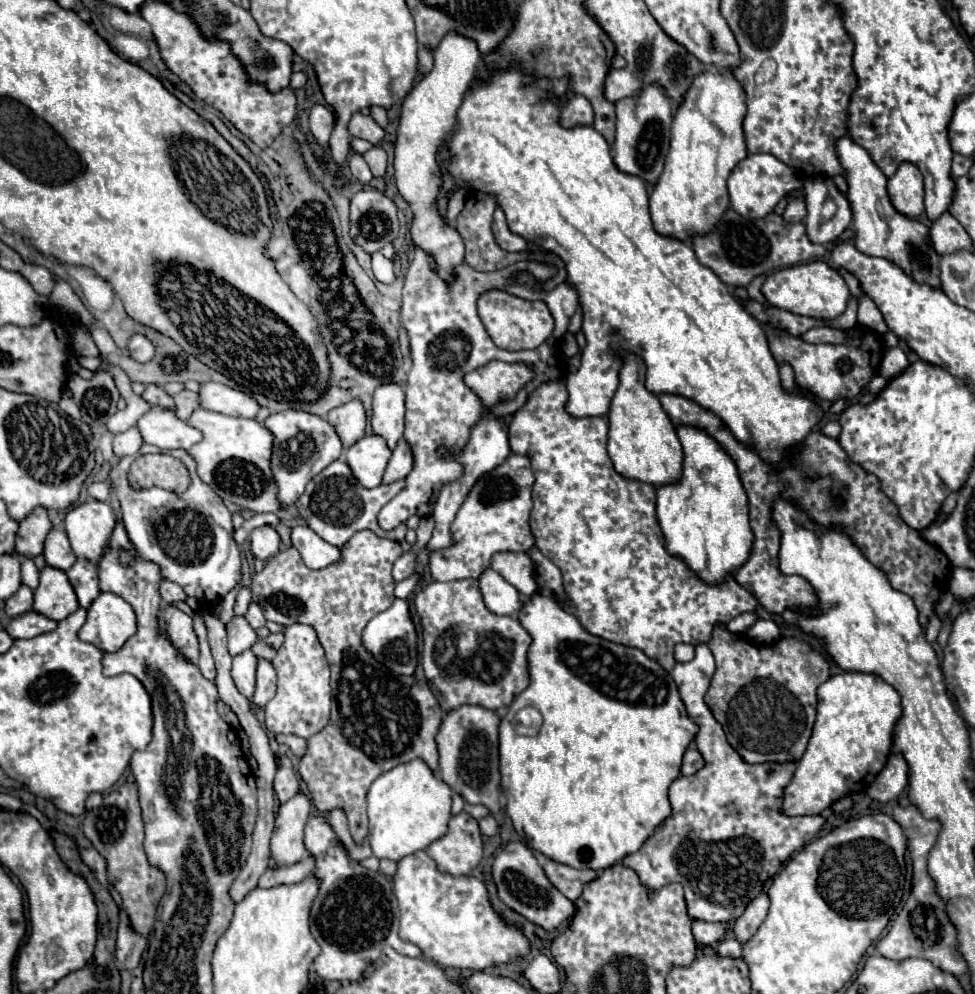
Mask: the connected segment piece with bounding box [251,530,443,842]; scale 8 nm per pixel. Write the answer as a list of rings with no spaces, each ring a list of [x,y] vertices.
[[[369,530],[357,532],[347,546],[343,548],[343,556],[337,564],[331,564],[321,570],[309,570],[305,562],[301,560],[299,552],[291,546],[279,556],[275,554],[261,572],[257,572],[251,580],[251,592],[253,602],[257,602],[265,610],[265,618],[273,620],[281,626],[291,624],[307,624],[315,628],[319,642],[325,650],[327,662],[331,666],[331,720],[329,724],[315,736],[307,740],[307,754],[299,760],[299,774],[305,780],[313,804],[321,814],[343,808],[349,818],[349,830],[355,842],[361,842],[367,836],[367,804],[365,796],[369,792],[369,786],[373,780],[391,770],[393,766],[401,762],[409,762],[413,758],[425,760],[435,772],[437,772],[437,746],[435,746],[435,734],[439,730],[439,724],[443,720],[443,710],[433,696],[431,688],[427,684],[419,684],[413,676],[397,676],[389,672],[389,668],[381,666],[373,658],[373,654],[365,648],[361,640],[361,632],[365,630],[365,624],[377,616],[377,612],[383,612],[385,608],[391,608],[395,596],[395,580],[391,576],[393,562],[403,554],[403,548],[399,542],[385,540],[375,536]]]

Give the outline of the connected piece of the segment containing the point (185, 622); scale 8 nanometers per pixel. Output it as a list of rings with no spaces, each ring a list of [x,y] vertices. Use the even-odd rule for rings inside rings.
[[[165,606],[163,618],[167,626],[167,636],[171,638],[171,642],[177,646],[181,656],[185,656],[195,664],[199,660],[199,644],[193,630],[193,618],[175,606]]]

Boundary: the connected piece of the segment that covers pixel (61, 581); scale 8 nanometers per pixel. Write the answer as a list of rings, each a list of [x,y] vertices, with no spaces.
[[[45,566],[41,570],[39,586],[33,594],[35,594],[33,610],[39,614],[45,614],[57,622],[67,618],[69,614],[73,614],[79,608],[73,586],[69,584],[67,574],[59,568]]]

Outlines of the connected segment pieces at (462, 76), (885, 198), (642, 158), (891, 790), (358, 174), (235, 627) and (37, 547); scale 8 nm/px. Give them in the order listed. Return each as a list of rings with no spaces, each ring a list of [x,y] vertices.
[[[449,32],[435,50],[433,70],[425,74],[405,98],[395,140],[395,182],[401,196],[413,210],[411,240],[417,248],[425,248],[425,252],[433,256],[433,268],[437,268],[437,276],[441,276],[441,280],[453,280],[453,268],[463,262],[465,246],[455,226],[437,208],[437,196],[443,184],[437,156],[445,146],[445,138],[453,132],[461,96],[465,96],[465,88],[473,82],[479,60],[481,52],[477,52],[477,44],[473,44],[473,40],[465,40],[465,36],[457,36],[457,32]]]
[[[841,138],[841,140],[837,140],[837,156],[847,172],[845,174],[847,184],[849,184],[847,200],[853,210],[853,226],[851,228],[855,230],[855,248],[869,256],[893,260],[893,264],[901,264],[901,268],[905,268],[905,272],[909,272],[909,276],[913,276],[913,280],[921,280],[921,284],[933,284],[933,288],[941,290],[941,280],[937,280],[937,256],[939,254],[933,248],[929,248],[929,228],[917,220],[911,220],[911,218],[899,214],[893,208],[889,194],[887,194],[887,176],[875,166],[875,162],[871,160],[871,156],[867,154],[865,148],[855,144],[851,138]]]
[[[647,86],[637,98],[623,98],[617,104],[617,136],[613,162],[625,174],[639,176],[647,184],[657,184],[665,156],[669,152],[669,128],[673,122],[671,100],[659,86]]]
[[[889,756],[885,768],[877,774],[873,784],[867,788],[867,794],[877,802],[889,802],[891,798],[899,796],[901,790],[909,782],[909,768],[905,768],[905,760],[901,756]]]
[[[351,154],[351,158],[349,158],[349,170],[363,184],[367,184],[367,176],[373,176],[371,170],[369,170],[369,166],[367,166],[367,162],[365,162],[365,158],[361,154]]]
[[[233,616],[231,622],[227,624],[227,638],[229,638],[229,654],[235,656],[241,654],[243,650],[249,650],[255,644],[257,634],[243,616]]]
[[[35,508],[25,520],[19,522],[15,550],[25,556],[39,556],[43,552],[43,542],[51,530],[51,520],[45,508]]]

